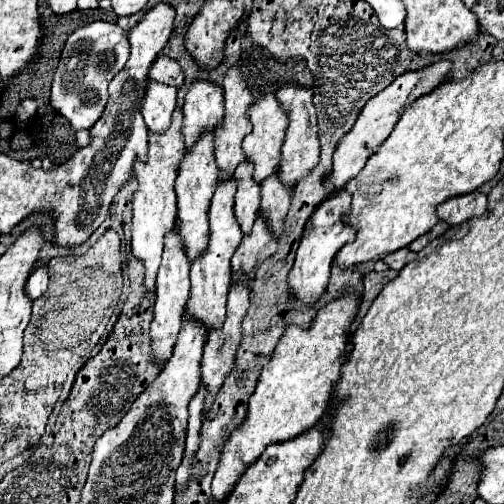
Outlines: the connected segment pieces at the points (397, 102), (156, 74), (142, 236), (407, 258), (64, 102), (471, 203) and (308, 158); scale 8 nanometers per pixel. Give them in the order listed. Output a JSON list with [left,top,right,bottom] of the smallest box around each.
[[324,59,452,193],[150,55,184,87],[132,109,184,291],[384,249,416,271],[50,21,130,131],[438,191,488,227],[278,85,320,187]]

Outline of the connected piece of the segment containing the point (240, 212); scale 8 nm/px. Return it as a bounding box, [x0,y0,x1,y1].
[234,161,260,235]

